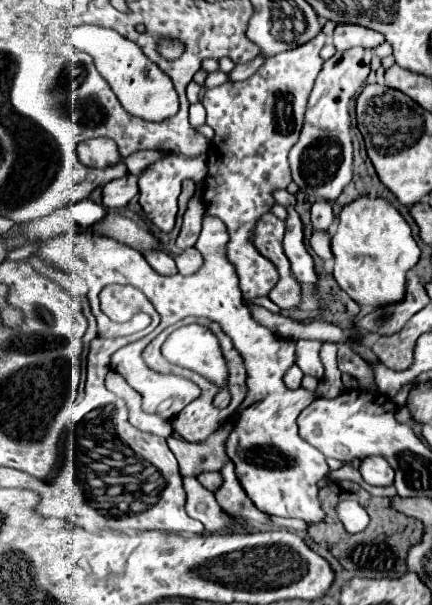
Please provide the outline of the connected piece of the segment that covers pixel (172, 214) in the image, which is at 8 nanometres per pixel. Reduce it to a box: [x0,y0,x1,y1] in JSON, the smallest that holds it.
[138,155,207,233]

